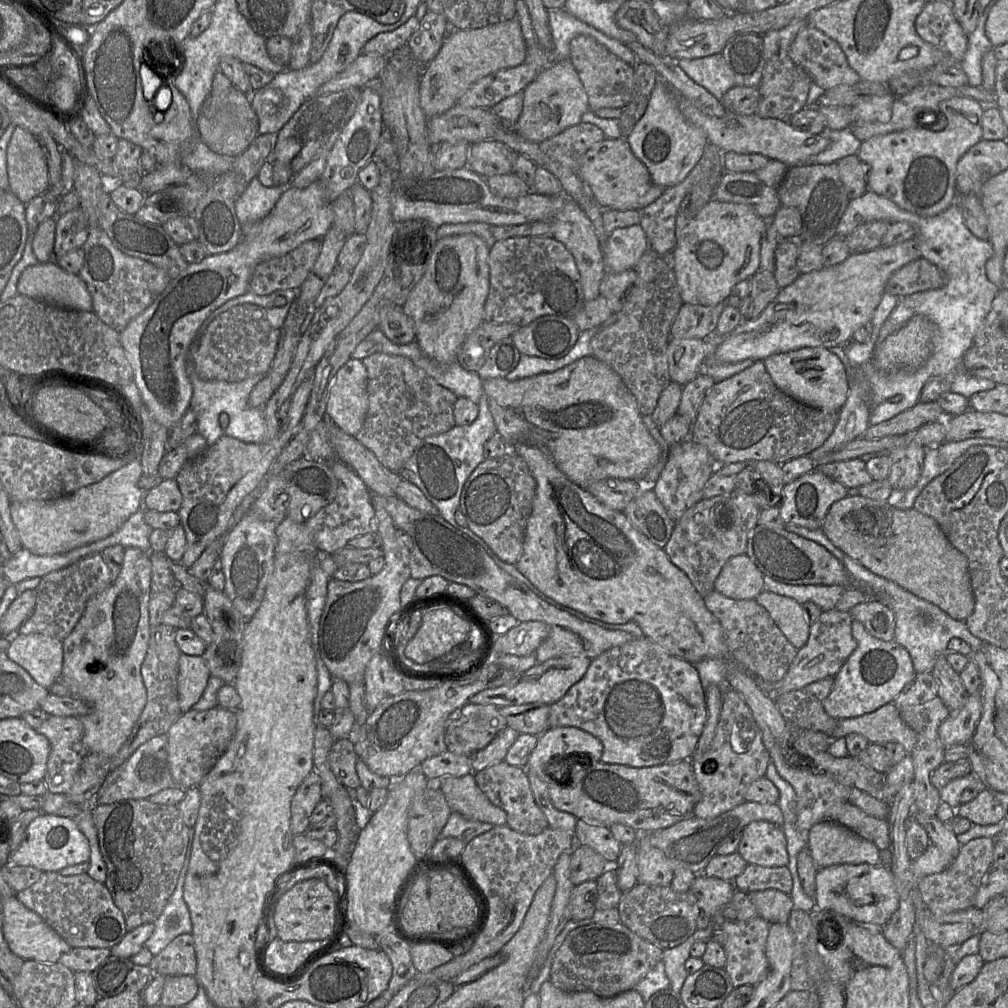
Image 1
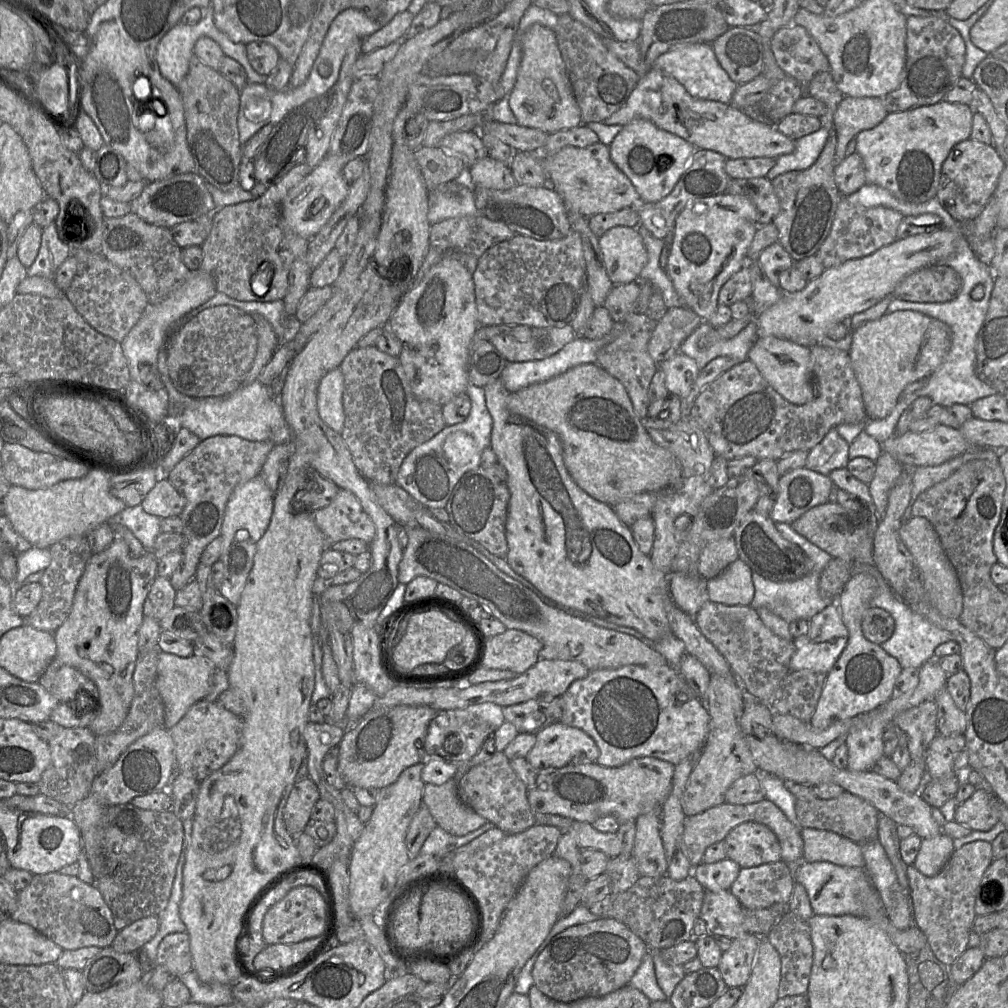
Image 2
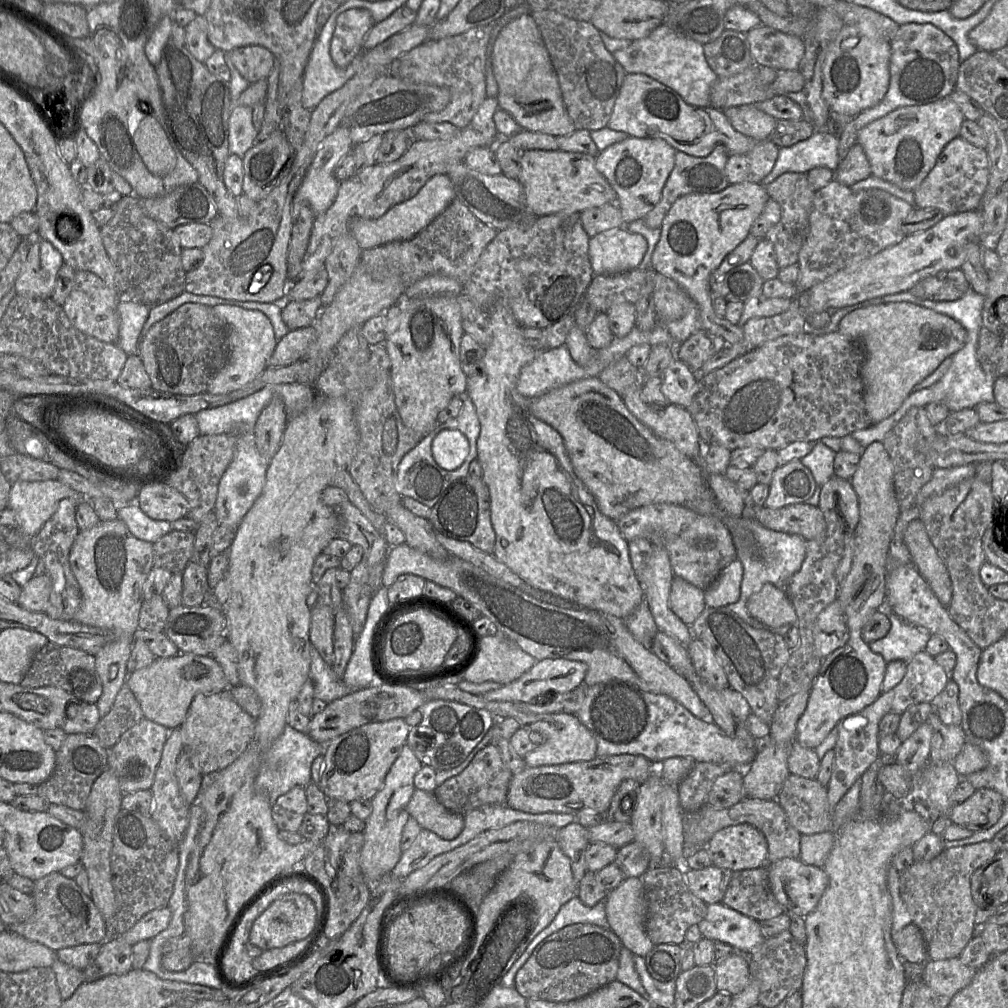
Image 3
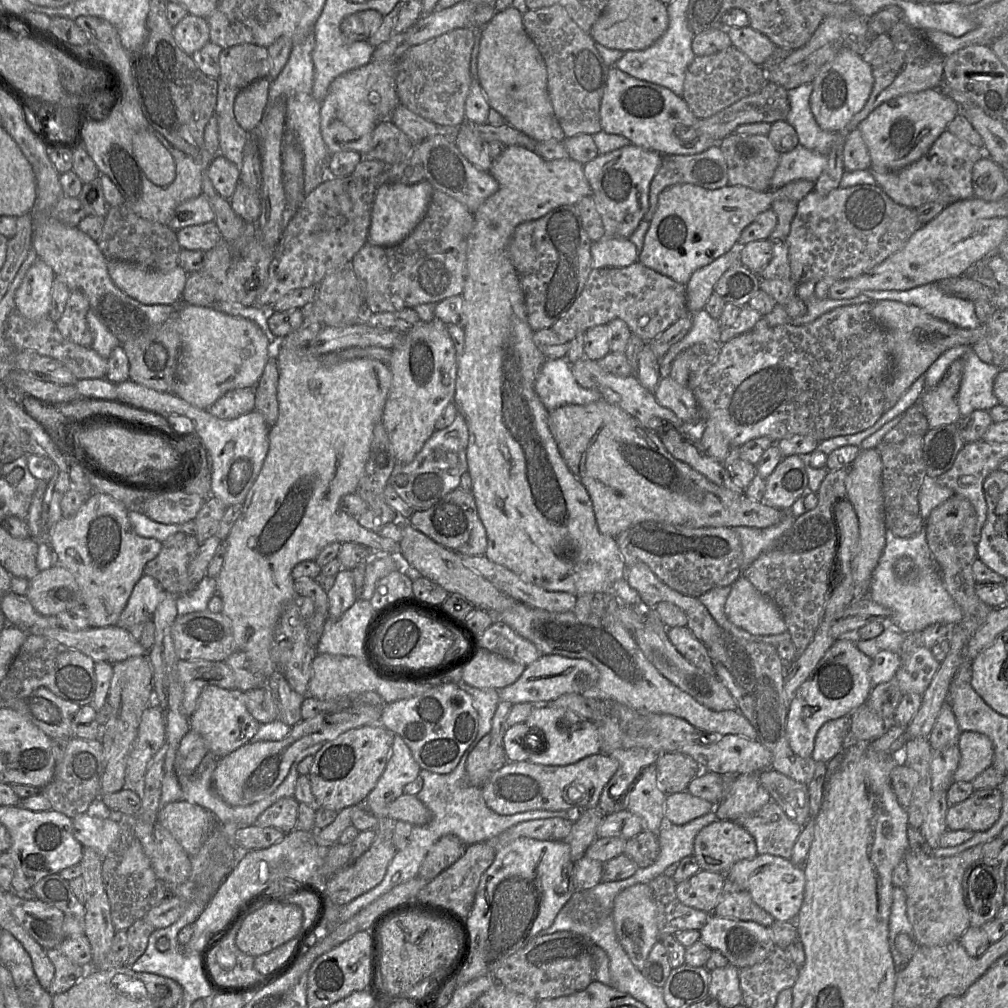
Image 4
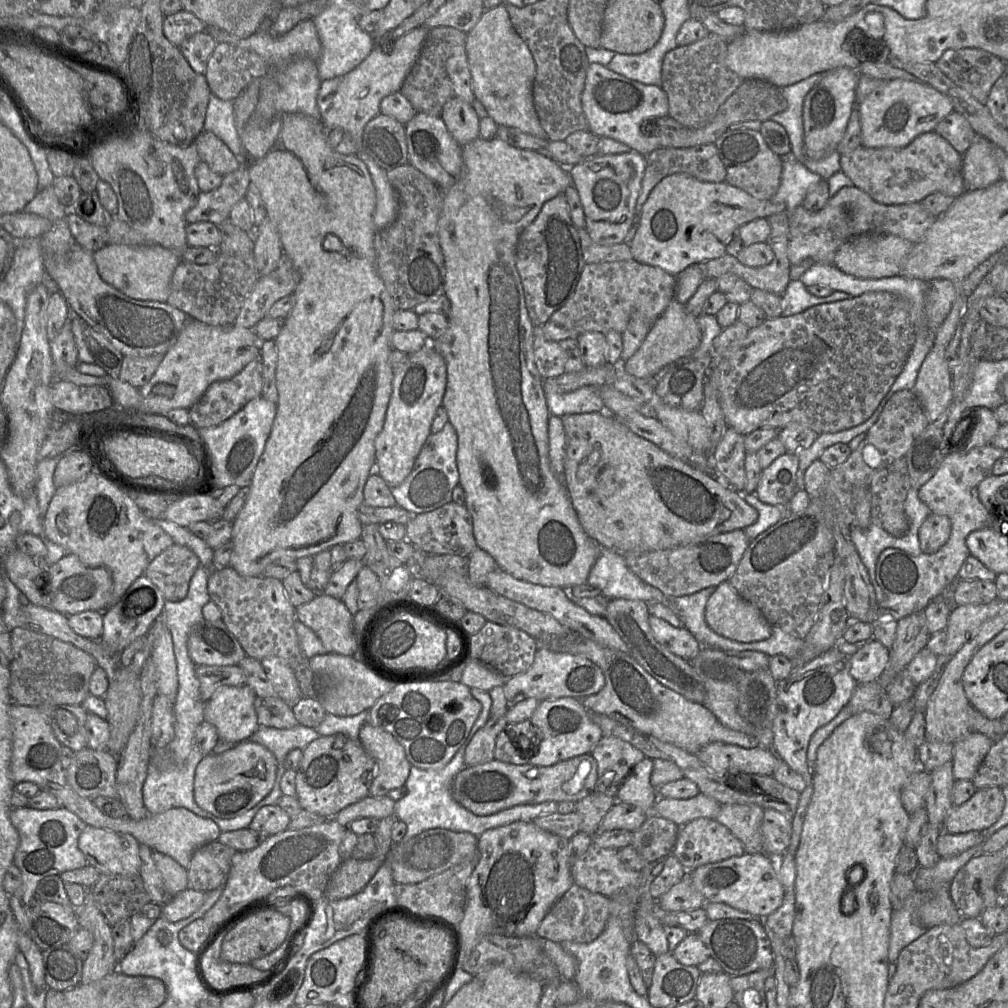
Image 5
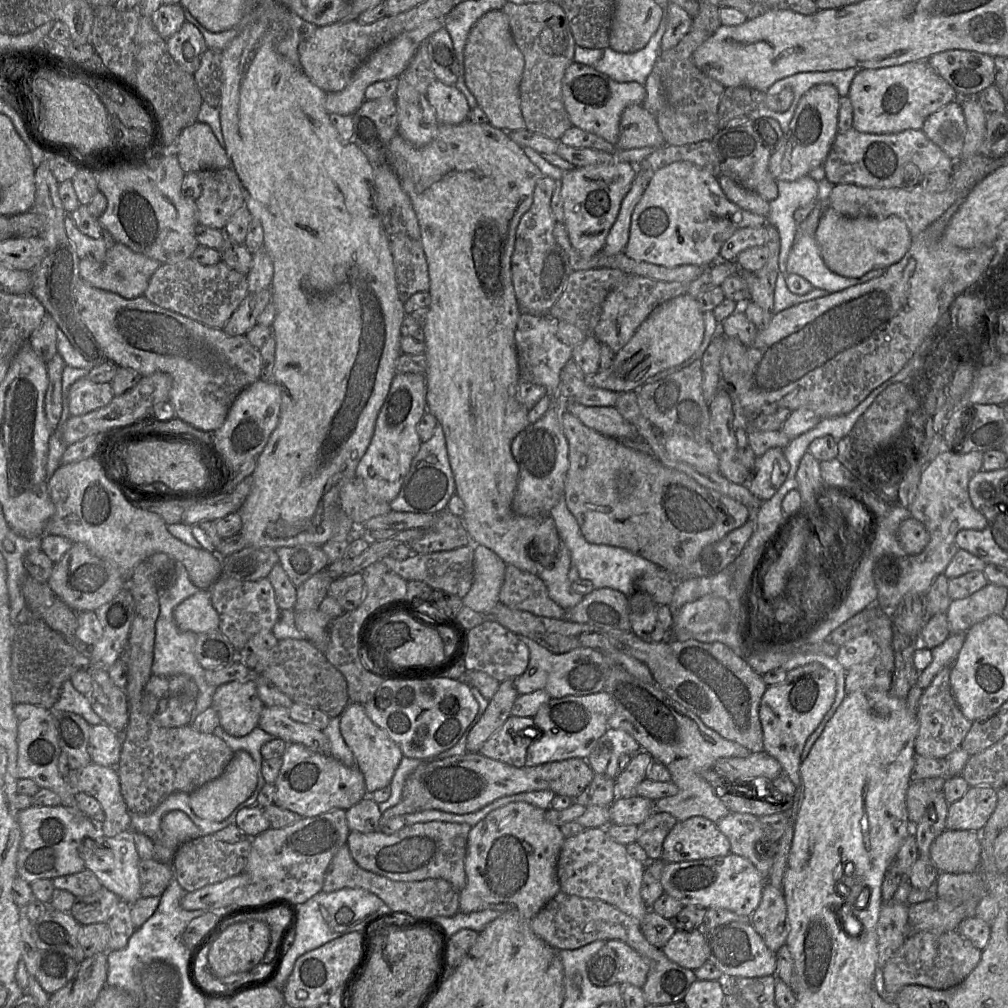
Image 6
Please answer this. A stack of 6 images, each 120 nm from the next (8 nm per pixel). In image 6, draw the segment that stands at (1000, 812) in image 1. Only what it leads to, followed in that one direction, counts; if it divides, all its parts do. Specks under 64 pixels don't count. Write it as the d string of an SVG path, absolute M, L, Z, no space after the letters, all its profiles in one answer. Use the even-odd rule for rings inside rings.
M989 785L970 786L959 800L949 803L946 828L980 831L997 805L997 789Z

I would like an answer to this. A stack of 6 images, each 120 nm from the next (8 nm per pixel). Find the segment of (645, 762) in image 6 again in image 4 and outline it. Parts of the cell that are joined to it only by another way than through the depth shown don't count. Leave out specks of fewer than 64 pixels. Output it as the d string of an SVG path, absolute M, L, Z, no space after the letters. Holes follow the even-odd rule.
M655 764L646 767L627 796L627 810L641 818L644 830L654 833L666 825L665 798L667 794L657 780Z

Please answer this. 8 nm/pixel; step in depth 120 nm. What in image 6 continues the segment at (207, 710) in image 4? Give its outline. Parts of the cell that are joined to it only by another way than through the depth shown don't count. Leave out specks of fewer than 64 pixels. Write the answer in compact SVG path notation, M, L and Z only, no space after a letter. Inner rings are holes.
M253 678L219 686L211 706L218 714L220 726L234 737L246 736L259 727L260 715L264 708Z

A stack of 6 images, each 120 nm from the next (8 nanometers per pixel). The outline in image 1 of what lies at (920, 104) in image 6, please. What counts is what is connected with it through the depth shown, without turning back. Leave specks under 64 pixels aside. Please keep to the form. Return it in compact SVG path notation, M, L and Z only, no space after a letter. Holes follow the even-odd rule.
M955 96L939 102L934 119L922 117L921 128L873 136L861 142L856 156L865 164L867 189L880 195L899 208L923 217L932 217L945 211L956 201L956 171L959 159L982 140L984 105L967 96Z

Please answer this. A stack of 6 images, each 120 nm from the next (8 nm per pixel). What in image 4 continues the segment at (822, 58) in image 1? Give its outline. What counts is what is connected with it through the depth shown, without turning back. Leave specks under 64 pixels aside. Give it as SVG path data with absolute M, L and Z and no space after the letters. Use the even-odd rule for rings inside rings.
M721 26L729 35L732 46L745 53L757 65L764 65L774 55L777 47L764 34L750 26Z

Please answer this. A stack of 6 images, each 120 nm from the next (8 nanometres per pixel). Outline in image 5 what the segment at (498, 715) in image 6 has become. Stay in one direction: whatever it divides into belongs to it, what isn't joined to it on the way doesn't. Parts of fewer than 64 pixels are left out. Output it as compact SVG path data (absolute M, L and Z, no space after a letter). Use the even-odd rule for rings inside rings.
M505 715L490 716L469 742L464 755L465 764L475 766L494 760L496 738L507 724Z

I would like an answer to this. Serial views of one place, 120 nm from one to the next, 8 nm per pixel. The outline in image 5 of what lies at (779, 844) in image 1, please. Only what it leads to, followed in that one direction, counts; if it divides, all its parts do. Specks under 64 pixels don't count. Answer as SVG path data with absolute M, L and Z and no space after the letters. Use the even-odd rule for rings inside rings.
M698 818L679 829L671 854L692 870L745 853L743 843L726 826L716 819Z

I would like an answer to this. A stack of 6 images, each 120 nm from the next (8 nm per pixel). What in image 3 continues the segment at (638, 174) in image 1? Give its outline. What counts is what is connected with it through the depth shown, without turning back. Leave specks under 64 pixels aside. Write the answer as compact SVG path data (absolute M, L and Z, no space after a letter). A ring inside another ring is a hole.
M525 150L517 178L523 188L525 204L538 217L559 212L578 212L616 203L617 194L595 167L596 157L579 152L558 150Z

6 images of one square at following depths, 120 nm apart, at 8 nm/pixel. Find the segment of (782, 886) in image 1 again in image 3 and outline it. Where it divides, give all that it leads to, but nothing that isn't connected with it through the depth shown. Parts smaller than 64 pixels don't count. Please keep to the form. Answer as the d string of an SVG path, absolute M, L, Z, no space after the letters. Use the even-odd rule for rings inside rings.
M767 867L733 872L721 902L758 922L785 913L769 887Z

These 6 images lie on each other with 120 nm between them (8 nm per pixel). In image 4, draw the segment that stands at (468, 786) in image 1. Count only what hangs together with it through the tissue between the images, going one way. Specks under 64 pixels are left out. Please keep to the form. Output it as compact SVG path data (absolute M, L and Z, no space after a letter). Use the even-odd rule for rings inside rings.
M402 794L387 807L387 820L405 821L412 825L426 825L432 819L431 811L416 795Z

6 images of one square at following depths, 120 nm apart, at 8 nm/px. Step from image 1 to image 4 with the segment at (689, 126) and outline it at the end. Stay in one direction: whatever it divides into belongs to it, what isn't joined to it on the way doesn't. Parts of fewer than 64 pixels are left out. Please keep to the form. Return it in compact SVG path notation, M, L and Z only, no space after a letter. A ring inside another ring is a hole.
M630 144L606 154L598 154L583 165L584 174L599 212L605 237L629 238L649 209L650 184L662 164L662 154Z

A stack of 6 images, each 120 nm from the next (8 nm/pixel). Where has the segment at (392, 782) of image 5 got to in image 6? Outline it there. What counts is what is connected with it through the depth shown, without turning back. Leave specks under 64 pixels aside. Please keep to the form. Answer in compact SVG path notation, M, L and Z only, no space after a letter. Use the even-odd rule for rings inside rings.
M349 703L339 716L340 732L351 749L357 767L363 773L366 790L372 794L378 789L390 786L393 776L404 757L401 748L368 717L362 704Z

